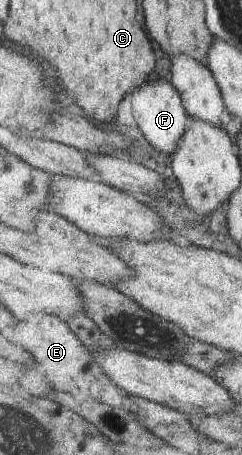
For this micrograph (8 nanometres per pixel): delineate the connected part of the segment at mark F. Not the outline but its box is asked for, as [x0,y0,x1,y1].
[132,76,189,154]

